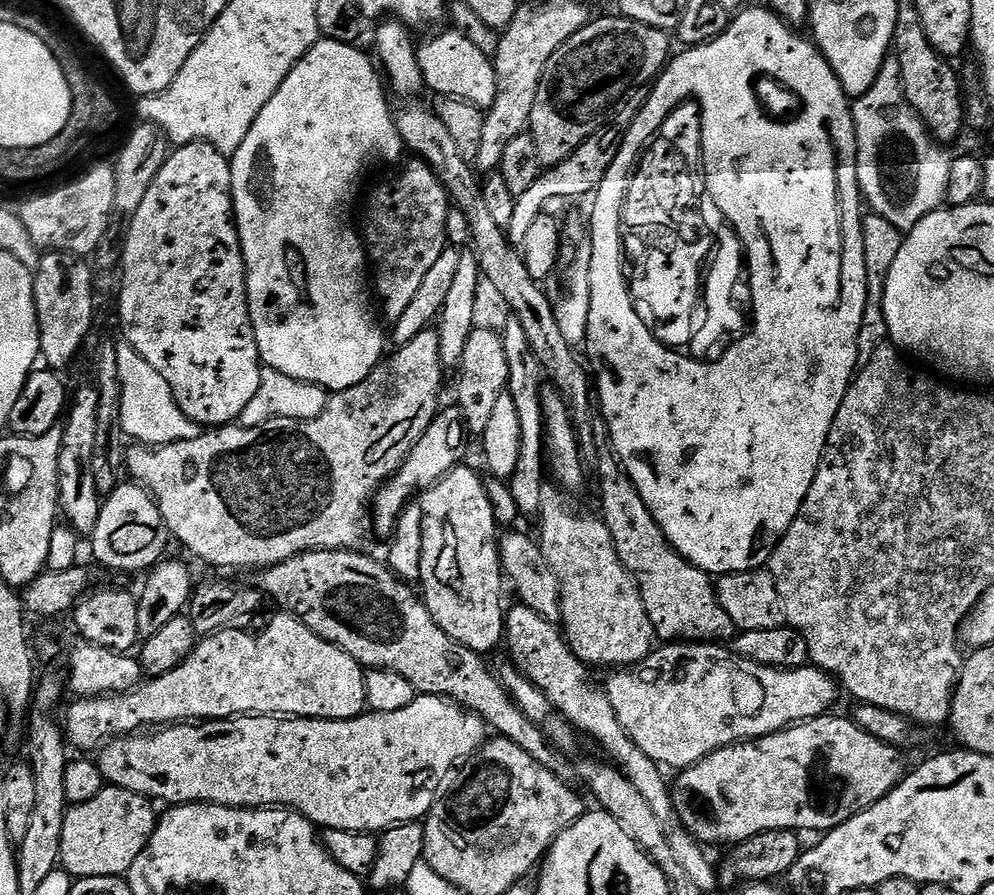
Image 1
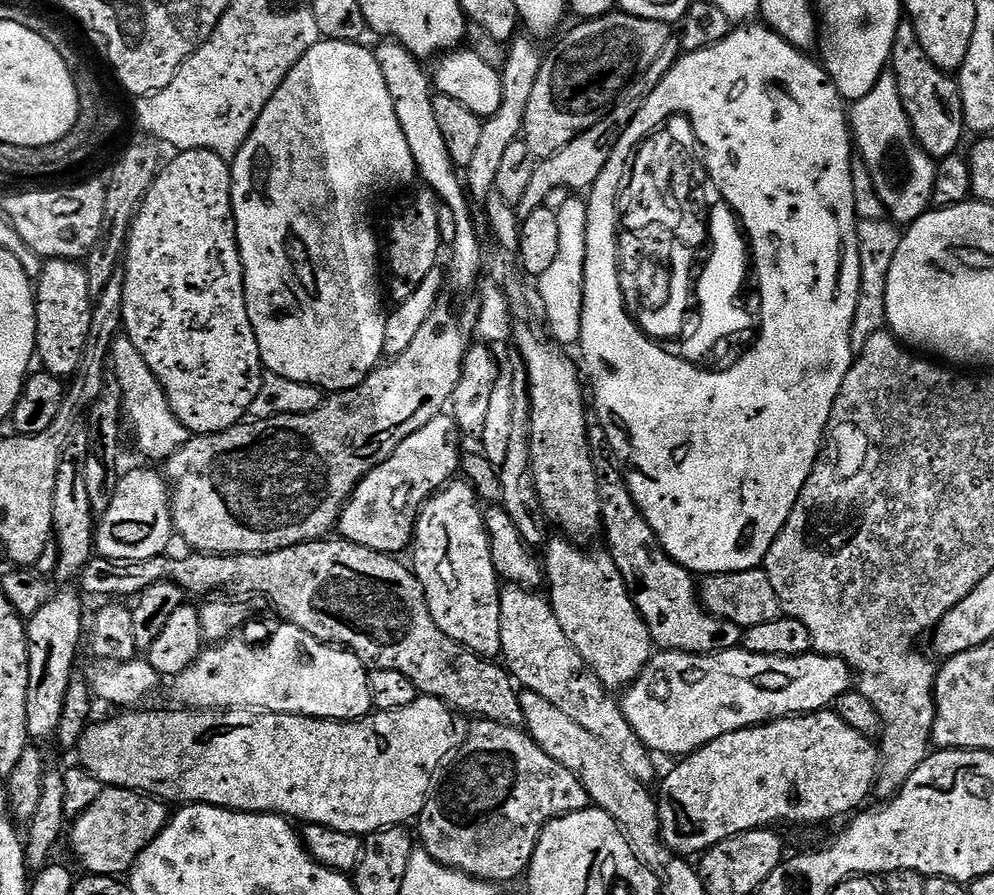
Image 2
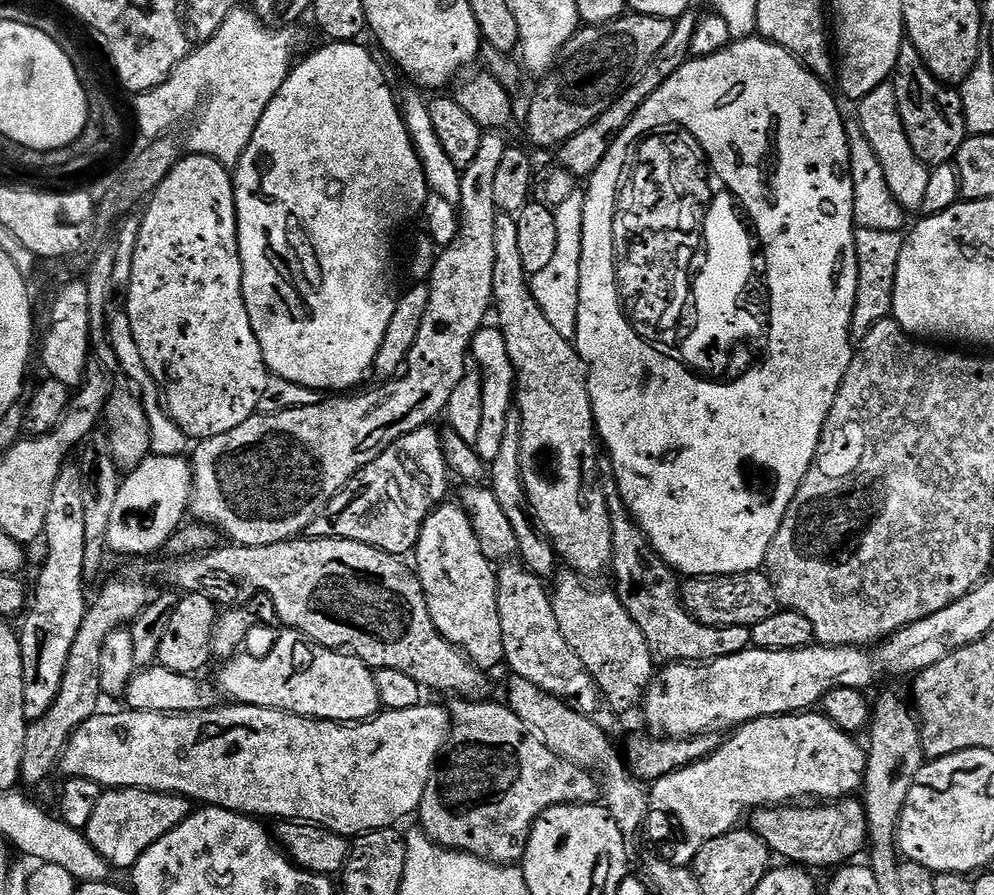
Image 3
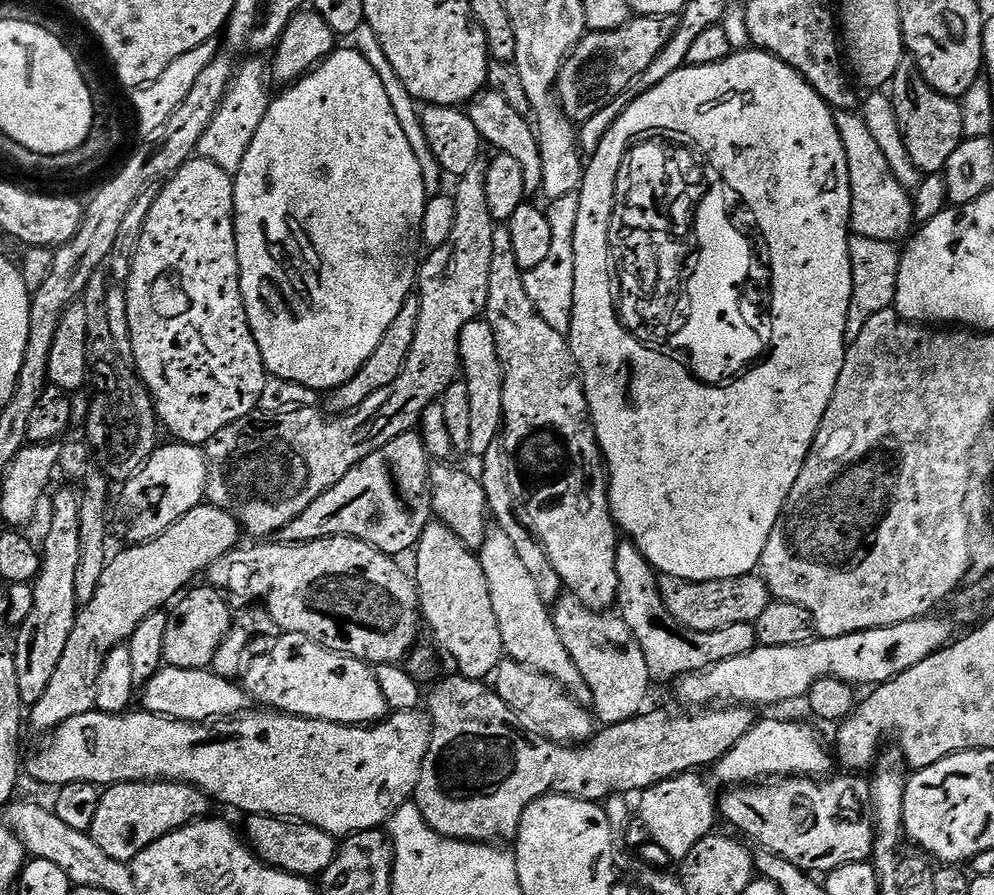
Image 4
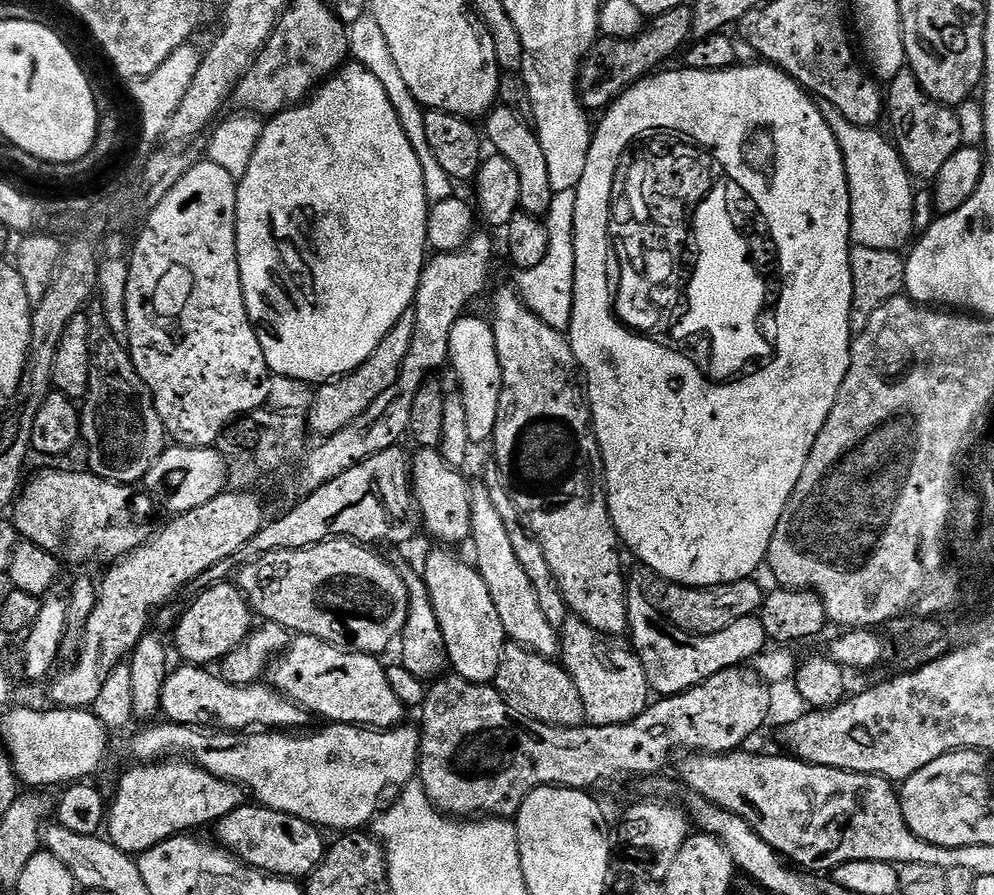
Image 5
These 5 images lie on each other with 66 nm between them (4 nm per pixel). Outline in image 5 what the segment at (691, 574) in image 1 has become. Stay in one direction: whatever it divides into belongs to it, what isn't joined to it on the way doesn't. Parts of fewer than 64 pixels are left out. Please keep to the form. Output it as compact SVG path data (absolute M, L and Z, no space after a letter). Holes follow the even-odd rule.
M629 591L627 635L632 636L630 647L641 660L648 686L657 697L677 696L710 678L714 674L731 668L739 668L755 661L769 647L766 626L762 626L759 615L738 618L734 626L726 626L718 634L695 636L674 626L654 606L650 606L647 591Z

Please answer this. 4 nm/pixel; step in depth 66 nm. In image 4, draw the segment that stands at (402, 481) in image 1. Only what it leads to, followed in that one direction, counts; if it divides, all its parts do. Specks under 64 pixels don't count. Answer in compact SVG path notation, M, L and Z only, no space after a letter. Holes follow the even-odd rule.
M413 430L386 442L382 450L374 450L358 466L354 466L326 494L322 494L294 522L290 522L278 534L285 544L305 544L324 540L327 536L349 536L374 546L387 556L400 558L403 552L411 553L422 538L426 526L433 519L432 493L430 491L430 457L419 431Z

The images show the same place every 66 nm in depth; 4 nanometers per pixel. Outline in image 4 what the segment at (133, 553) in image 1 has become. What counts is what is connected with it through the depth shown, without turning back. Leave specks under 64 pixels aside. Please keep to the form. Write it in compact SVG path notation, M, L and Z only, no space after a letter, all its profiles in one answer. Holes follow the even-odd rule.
M179 442L161 443L154 450L138 475L129 478L124 488L124 520L128 523L129 541L145 542L154 539L171 524L178 522L188 511L205 503L208 494L208 457L203 447Z

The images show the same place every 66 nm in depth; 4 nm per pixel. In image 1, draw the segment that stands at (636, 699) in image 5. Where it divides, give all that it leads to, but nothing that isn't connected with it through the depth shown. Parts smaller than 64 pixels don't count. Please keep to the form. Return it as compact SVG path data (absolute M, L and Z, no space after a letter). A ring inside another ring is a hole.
M559 487L542 490L538 543L560 581L560 624L565 640L580 661L594 668L606 666L610 670L640 663L653 651L656 635L635 576L618 558L603 519L572 512L563 498Z

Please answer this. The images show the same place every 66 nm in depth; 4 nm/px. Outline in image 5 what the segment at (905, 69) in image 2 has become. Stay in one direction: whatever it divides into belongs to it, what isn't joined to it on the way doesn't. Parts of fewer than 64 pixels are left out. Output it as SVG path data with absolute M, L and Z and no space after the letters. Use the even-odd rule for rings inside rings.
M905 70L897 74L892 80L886 84L886 124L892 127L890 140L895 145L897 154L901 156L902 162L908 174L917 181L928 180L935 181L938 170L942 170L942 166L946 166L946 161L950 158L950 154L954 154L962 147L960 140L960 120L955 116L953 109L946 104L938 103L934 98L930 98L922 90L922 86L918 82L918 78L914 78L914 74L910 70Z

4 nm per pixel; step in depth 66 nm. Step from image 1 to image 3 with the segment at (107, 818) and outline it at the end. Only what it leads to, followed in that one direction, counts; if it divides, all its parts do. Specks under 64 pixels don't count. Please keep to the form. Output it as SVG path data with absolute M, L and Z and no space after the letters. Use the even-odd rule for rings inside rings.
M113 788L100 797L94 818L90 818L86 835L94 850L113 869L131 870L147 848L158 838L170 834L194 810L193 801L166 792L149 792L146 788Z

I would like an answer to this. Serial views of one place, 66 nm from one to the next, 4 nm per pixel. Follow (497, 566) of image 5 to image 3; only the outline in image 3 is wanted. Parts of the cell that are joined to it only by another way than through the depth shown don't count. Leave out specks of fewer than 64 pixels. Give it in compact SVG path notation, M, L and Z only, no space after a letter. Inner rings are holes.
M508 562L497 571L496 593L498 618L502 622L504 664L512 667L511 675L534 682L534 686L565 700L574 710L595 713L596 703L600 704L602 700L601 692L596 687L595 678L587 672L586 666L562 636L545 581L529 572L523 564Z

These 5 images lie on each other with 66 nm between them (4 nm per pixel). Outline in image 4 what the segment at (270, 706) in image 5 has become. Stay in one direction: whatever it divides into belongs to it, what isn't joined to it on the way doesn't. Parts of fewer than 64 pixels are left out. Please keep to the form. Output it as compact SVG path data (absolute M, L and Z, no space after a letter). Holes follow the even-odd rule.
M165 665L142 688L141 707L174 720L203 723L213 718L231 718L241 715L249 707L250 697L237 681L222 678L208 668L186 670ZM248 704L248 705L247 705Z

